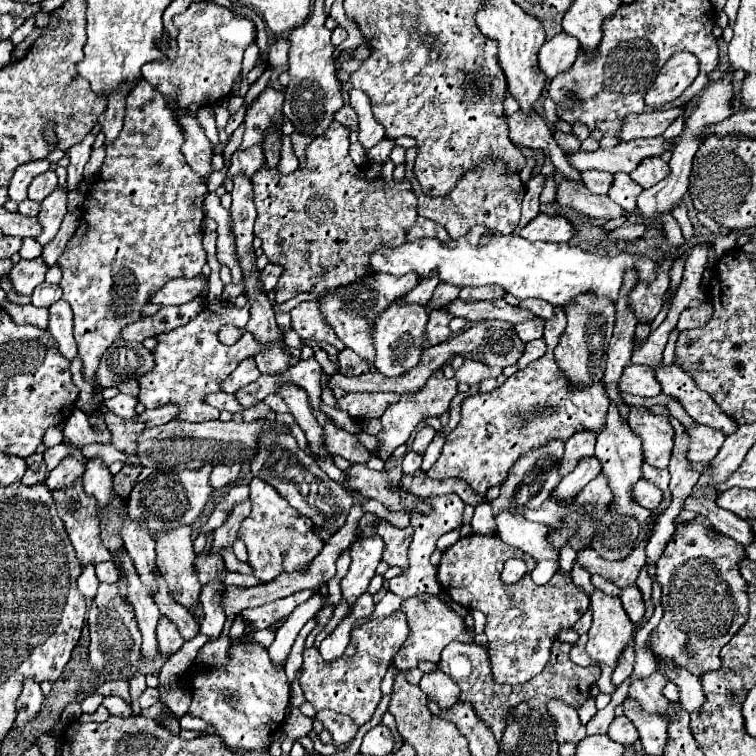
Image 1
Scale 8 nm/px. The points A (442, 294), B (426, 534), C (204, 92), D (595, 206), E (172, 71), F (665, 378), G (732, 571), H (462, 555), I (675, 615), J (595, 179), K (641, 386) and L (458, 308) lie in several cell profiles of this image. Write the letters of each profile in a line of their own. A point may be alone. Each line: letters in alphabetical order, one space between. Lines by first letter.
A
B
C E
D
F
G I
H
J
K
L

